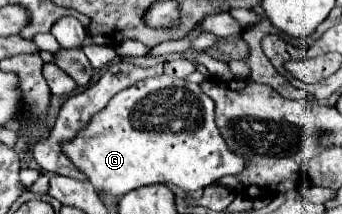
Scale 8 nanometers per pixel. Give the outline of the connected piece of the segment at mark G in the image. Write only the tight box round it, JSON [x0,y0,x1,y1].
[63,75,245,197]

